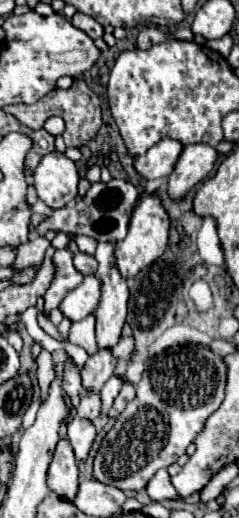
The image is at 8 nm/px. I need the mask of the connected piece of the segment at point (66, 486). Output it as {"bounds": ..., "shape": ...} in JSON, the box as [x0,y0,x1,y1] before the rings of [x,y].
{"bounds":[48,437,78,501],"shape":[[[60,437],[48,469],[48,487],[58,497],[70,501],[76,495],[76,485],[78,485],[78,465],[70,443],[64,437]]]}

